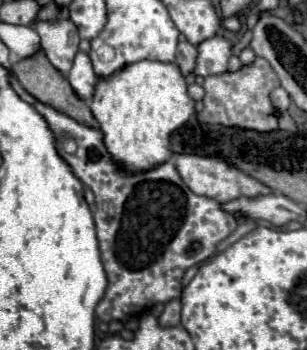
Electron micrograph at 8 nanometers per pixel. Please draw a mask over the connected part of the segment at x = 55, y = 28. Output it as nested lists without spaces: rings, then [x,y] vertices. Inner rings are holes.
[[[56,19],[56,21],[36,21],[34,29],[40,35],[42,49],[50,63],[66,75],[72,67],[74,55],[78,53],[78,31],[70,19]]]

